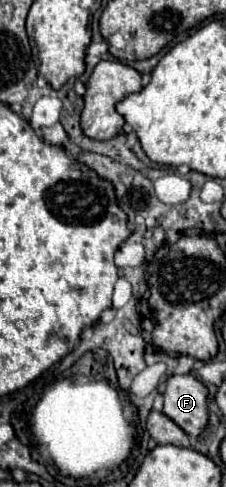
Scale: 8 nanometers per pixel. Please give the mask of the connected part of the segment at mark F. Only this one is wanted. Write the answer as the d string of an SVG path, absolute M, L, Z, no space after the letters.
M191 374L169 376L163 392L163 414L169 416L189 436L199 436L207 426L207 388Z

